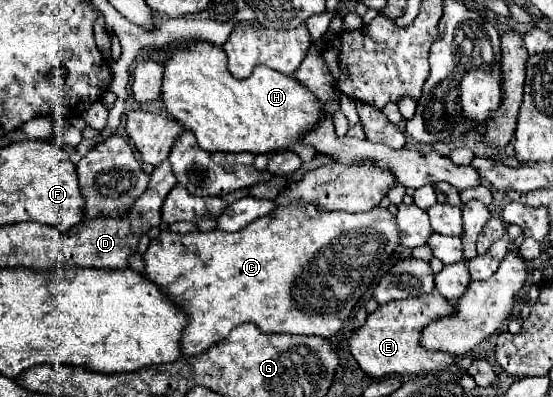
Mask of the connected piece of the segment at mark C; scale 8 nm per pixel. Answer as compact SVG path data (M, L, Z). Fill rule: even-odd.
M291 203L273 209L273 213L235 233L213 229L181 235L165 229L151 239L143 255L143 275L159 285L161 293L189 317L189 325L181 333L181 351L185 357L193 357L225 339L231 329L241 323L255 323L263 333L333 337L349 319L361 295L371 287L375 273L397 245L399 231L389 209L375 207L369 213L321 213L315 205Z

